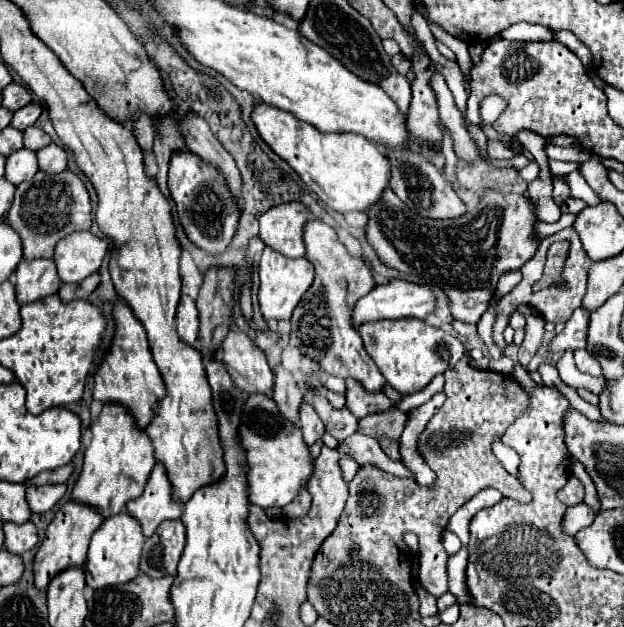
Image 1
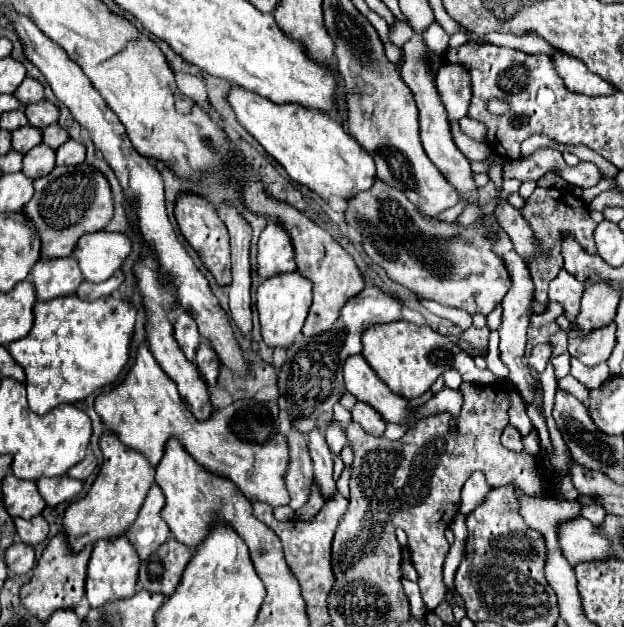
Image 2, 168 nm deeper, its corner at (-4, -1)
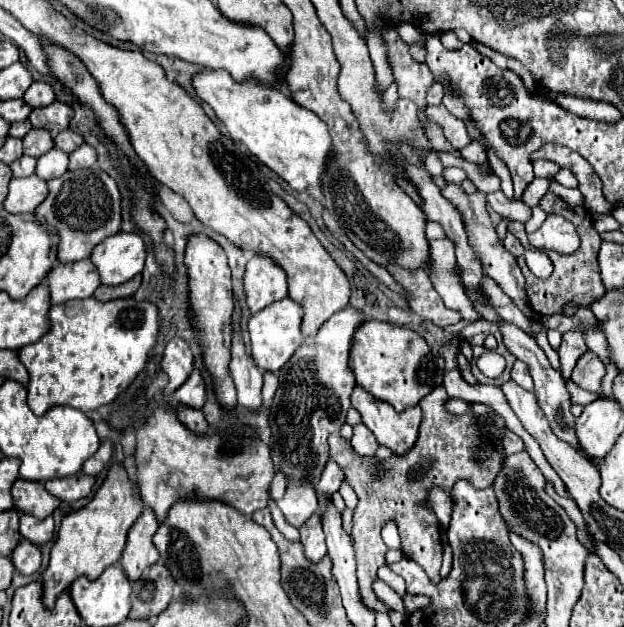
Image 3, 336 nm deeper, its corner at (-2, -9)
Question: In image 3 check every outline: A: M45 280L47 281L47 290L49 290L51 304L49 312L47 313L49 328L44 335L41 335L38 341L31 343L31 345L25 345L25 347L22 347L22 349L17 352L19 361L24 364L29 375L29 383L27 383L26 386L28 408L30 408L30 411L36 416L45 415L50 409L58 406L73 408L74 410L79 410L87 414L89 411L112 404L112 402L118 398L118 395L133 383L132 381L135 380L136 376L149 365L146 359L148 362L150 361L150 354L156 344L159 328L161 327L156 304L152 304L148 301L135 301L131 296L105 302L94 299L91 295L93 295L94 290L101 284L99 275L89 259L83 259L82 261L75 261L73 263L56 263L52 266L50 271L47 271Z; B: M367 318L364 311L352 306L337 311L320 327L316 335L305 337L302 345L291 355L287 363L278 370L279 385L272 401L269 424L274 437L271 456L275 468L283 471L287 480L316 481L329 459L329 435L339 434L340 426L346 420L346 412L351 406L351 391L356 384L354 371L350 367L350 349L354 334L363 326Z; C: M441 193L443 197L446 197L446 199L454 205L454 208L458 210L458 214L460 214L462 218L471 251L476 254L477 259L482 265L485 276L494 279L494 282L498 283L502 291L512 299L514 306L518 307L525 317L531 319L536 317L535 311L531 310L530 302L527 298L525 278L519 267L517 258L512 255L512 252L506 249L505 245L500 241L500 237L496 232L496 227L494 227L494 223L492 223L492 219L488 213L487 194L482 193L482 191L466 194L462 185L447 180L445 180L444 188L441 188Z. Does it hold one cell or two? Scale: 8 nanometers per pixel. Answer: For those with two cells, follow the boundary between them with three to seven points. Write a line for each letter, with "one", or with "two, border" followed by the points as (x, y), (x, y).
A: two, border (90, 296), (81, 299), (65, 300), (51, 305)
B: one
C: one

